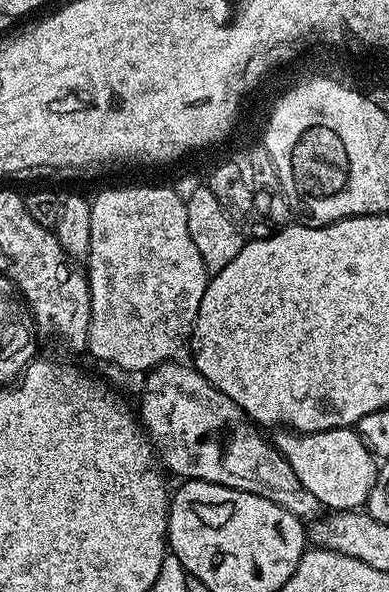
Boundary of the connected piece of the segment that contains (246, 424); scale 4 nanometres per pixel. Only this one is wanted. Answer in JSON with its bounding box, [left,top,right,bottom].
[137,360,321,520]

